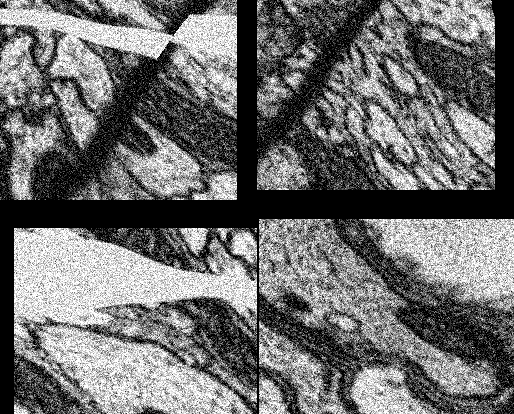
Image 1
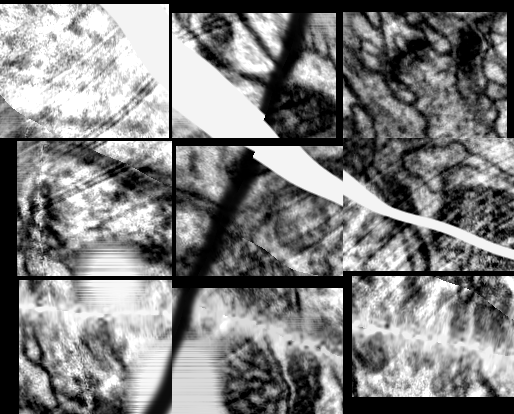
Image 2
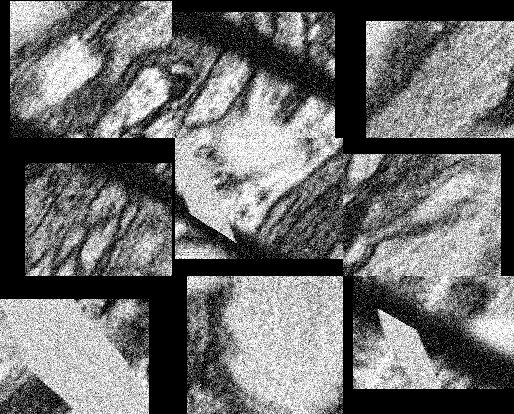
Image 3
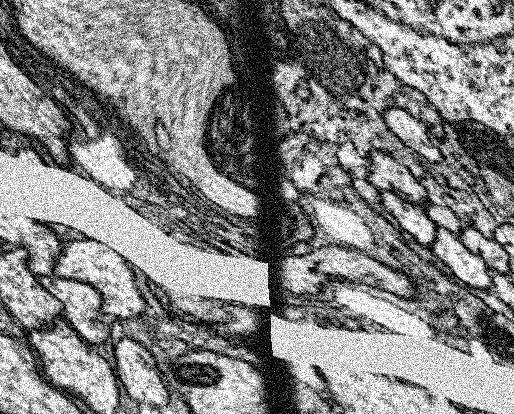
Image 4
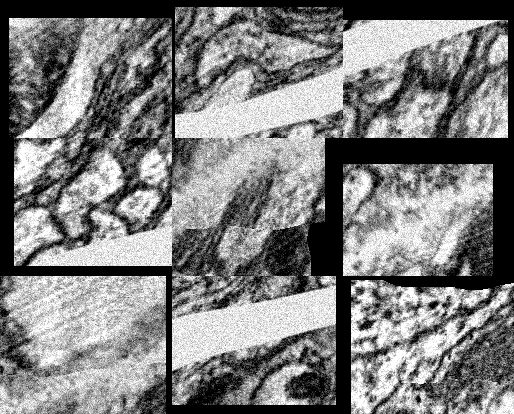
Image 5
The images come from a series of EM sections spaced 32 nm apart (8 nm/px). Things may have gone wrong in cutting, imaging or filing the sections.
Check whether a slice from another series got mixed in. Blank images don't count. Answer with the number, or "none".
2

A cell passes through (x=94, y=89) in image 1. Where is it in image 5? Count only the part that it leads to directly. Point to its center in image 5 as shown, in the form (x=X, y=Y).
(x=29, y=230)

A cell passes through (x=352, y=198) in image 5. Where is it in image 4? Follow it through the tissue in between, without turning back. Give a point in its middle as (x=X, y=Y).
(x=412, y=132)

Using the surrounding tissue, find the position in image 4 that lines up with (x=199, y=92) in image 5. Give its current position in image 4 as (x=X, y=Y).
(x=419, y=306)

